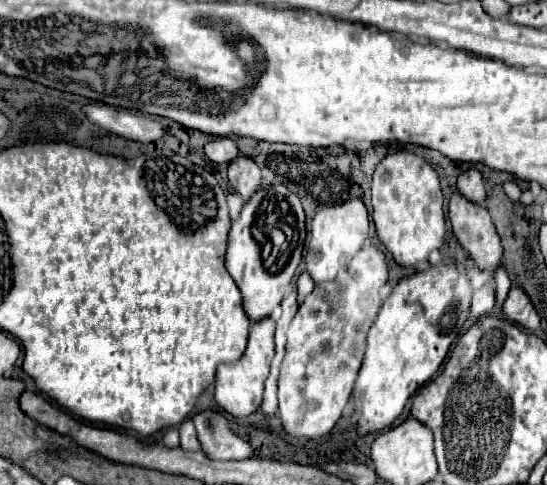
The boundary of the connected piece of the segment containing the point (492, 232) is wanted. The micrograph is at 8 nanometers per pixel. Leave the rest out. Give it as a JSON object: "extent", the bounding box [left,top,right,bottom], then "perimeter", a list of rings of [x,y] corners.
{"extent":[449,194,503,272],"perimeter":[[[453,194],[451,202],[449,202],[449,220],[451,220],[451,226],[453,226],[453,234],[457,236],[463,250],[467,250],[471,260],[479,266],[479,270],[495,272],[499,266],[503,266],[501,238],[499,238],[499,234],[497,234],[497,230],[491,222],[491,216],[489,216],[485,206],[473,204],[473,202],[461,198],[461,194]]]}

